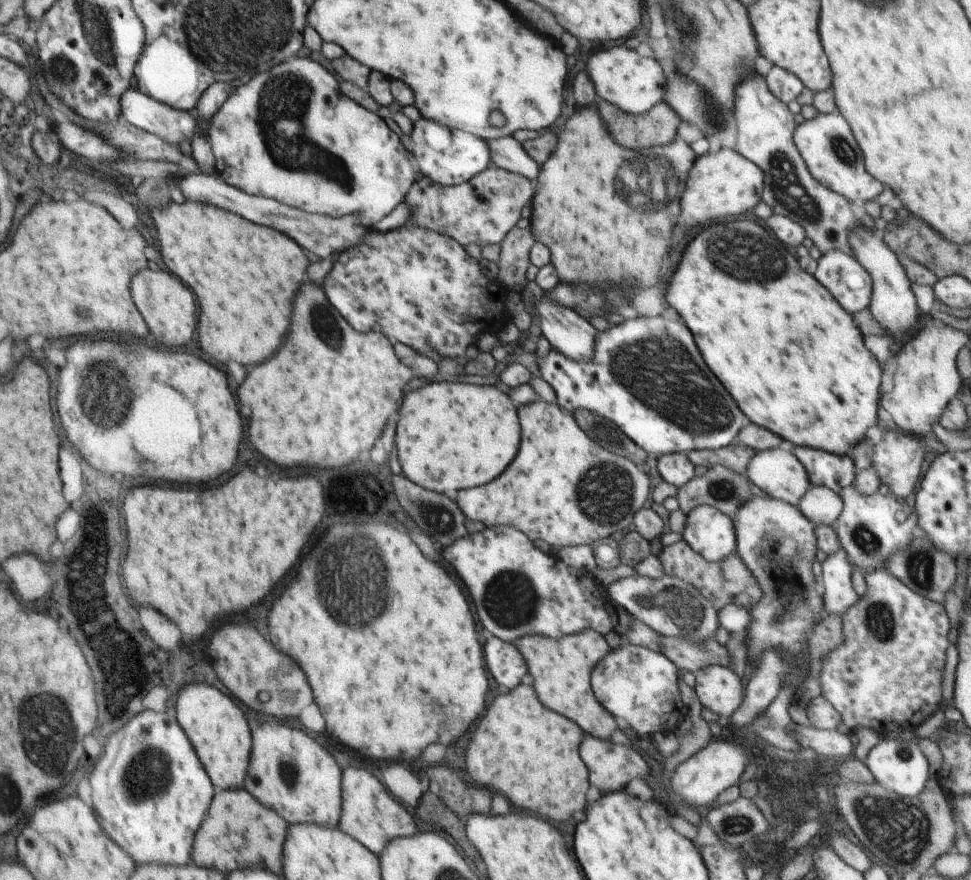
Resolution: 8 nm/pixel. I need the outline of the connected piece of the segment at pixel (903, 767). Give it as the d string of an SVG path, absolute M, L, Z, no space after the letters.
M880 739L878 744L866 754L864 764L880 786L890 792L897 792L900 796L918 796L926 788L930 778L930 766L928 766L926 756L918 747L916 739L913 742Z

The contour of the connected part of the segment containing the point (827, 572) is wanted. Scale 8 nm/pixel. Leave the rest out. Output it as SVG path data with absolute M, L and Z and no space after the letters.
M844 548L828 554L822 563L822 581L819 591L824 602L824 614L844 614L858 602L859 596L852 586L849 556Z

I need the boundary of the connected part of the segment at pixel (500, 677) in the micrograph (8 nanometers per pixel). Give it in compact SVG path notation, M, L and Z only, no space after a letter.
M494 636L484 642L484 658L494 680L510 690L516 688L516 684L520 684L528 672L518 648Z

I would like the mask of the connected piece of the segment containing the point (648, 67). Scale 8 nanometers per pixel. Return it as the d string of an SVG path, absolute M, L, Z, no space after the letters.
M626 46L600 50L586 62L585 71L590 76L598 96L628 114L639 115L650 110L662 101L666 94L666 74L660 63L652 55L641 54Z

